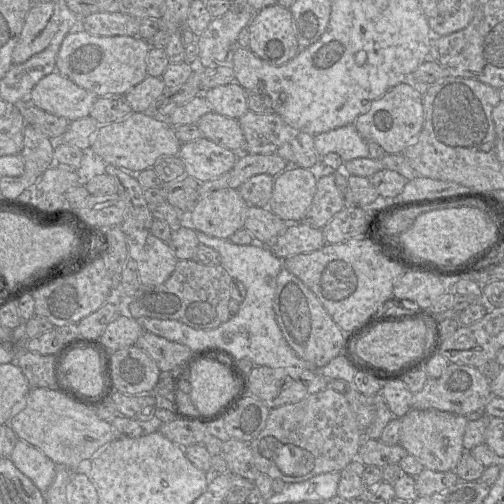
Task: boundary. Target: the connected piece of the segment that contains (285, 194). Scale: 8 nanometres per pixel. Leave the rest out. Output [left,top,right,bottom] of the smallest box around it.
[269,165,316,224]

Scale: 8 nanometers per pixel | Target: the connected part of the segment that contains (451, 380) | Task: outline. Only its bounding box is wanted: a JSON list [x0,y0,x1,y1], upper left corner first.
[412,363,491,415]

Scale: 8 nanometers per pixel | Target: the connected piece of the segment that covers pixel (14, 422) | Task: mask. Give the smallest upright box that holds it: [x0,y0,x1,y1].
[8,388,115,469]

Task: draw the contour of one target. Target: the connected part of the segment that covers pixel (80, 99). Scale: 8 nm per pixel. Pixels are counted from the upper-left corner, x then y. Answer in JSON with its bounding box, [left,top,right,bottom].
[28,70,97,122]

